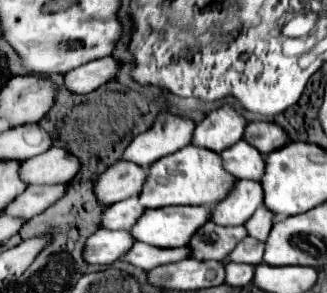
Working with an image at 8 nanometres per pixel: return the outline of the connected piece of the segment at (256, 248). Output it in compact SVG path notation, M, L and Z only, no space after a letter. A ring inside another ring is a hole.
M244 237L234 251L228 255L230 261L234 263L248 263L248 265L258 265L262 263L262 253L264 253L264 243L252 237Z

